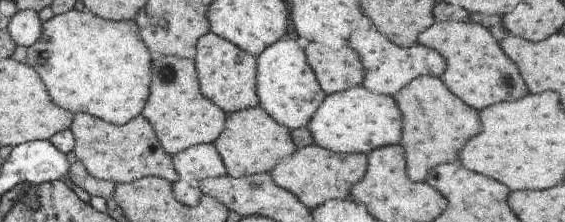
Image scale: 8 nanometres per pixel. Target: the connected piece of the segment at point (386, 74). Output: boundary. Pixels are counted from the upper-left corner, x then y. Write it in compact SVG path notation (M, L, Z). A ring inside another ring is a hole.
M376 29L369 31L354 31L349 36L348 46L358 53L362 64L365 66L362 87L365 90L377 95L393 97L399 90L402 90L413 78L419 76L441 77L446 70L445 58L429 47L414 45L411 47L399 47L382 36Z

